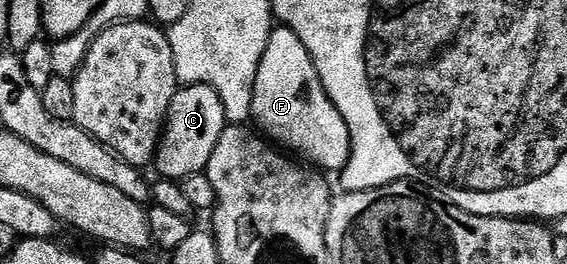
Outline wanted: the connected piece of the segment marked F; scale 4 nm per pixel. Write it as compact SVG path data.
M284 26L274 27L267 42L267 50L263 50L263 58L259 62L259 70L255 74L252 119L257 120L256 127L270 141L276 142L282 149L288 150L290 153L298 152L298 154L293 153L298 157L306 156L306 158L301 158L326 173L340 173L346 162L349 161L347 122L343 118L343 114L339 114L339 110L331 102L331 98L315 70L315 62L311 58L311 54L307 54L307 46L303 46L303 42L299 42L299 34L295 34Z

